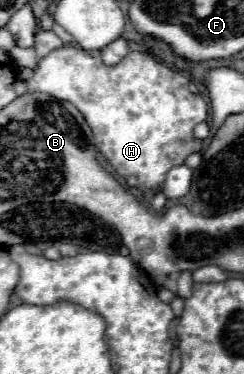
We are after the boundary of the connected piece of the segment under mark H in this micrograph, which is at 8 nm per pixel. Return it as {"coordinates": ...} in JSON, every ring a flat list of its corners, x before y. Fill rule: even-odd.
{"coordinates":[[75,46,57,48,57,50,53,50,51,54,47,54,45,58,41,58,39,64,37,64,37,70,35,70,33,78,27,80,27,92,43,92,43,94,49,94,49,96,53,96,53,98,57,98,57,100,71,102,71,104,85,116,87,124,89,124,91,130,93,130,93,138,95,138,97,150,111,162,111,166,117,170,117,174,121,174,121,176,137,176,137,178,139,178,139,186,141,186,141,188,149,188,149,190,159,190,161,184,165,182,165,174,167,174,173,166,183,164,189,154,201,150,201,140,195,140,195,138,193,138,193,128,195,128,199,122,203,122,203,120,207,118,207,104,205,104,205,100,203,100,199,94,189,92,187,86,189,86,189,80,187,80,183,74,179,74,179,72,171,70,169,66,157,62,157,60,155,60,153,56,149,56,147,52,129,52,129,54,123,58,123,62,119,62,117,66,107,66,107,64,103,64,97,56,85,52,83,48,75,48]]}

